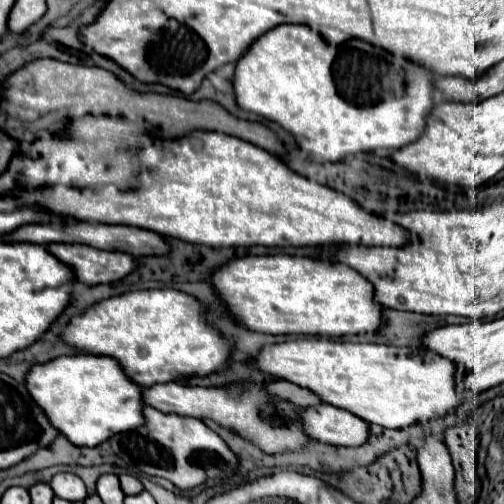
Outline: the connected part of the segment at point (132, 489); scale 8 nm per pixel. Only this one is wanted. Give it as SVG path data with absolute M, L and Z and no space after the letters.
M120 475L120 485L122 485L124 495L136 495L136 493L144 491L144 485L132 475Z

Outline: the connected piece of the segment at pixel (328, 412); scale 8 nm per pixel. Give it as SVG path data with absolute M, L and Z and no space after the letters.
M326 403L300 409L300 423L304 425L304 435L312 441L336 447L356 447L368 439L368 423L362 423L356 415Z

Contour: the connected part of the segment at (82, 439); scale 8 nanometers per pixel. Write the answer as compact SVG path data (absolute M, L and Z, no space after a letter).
M66 355L34 365L26 373L26 387L52 425L72 443L80 447L96 447L114 433L140 427L142 417L142 387L126 379L120 365L108 357L96 355Z

